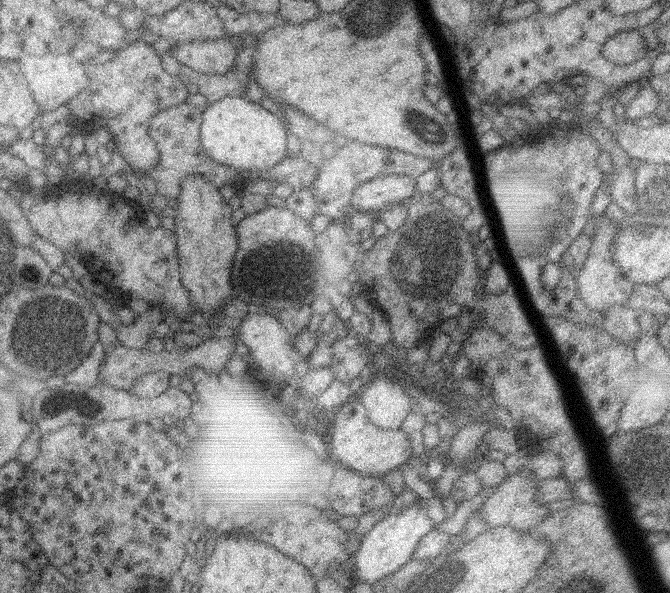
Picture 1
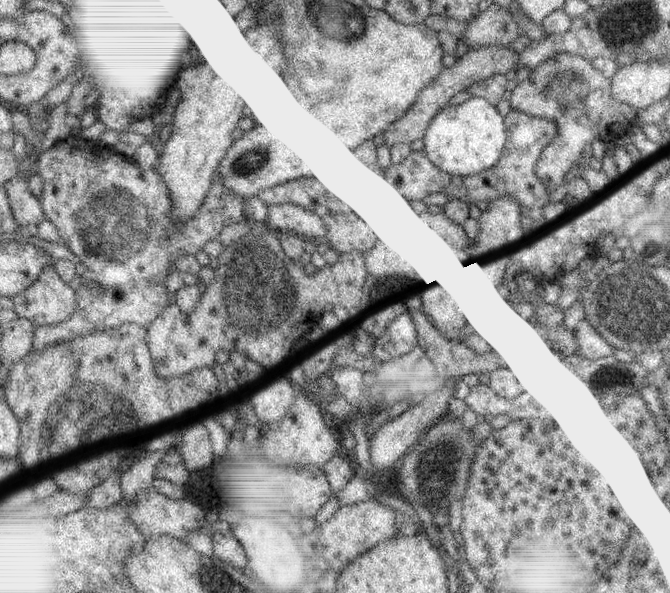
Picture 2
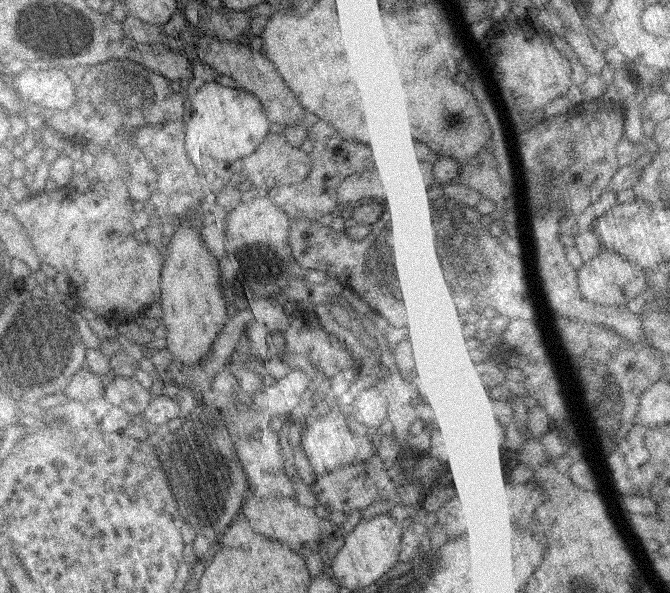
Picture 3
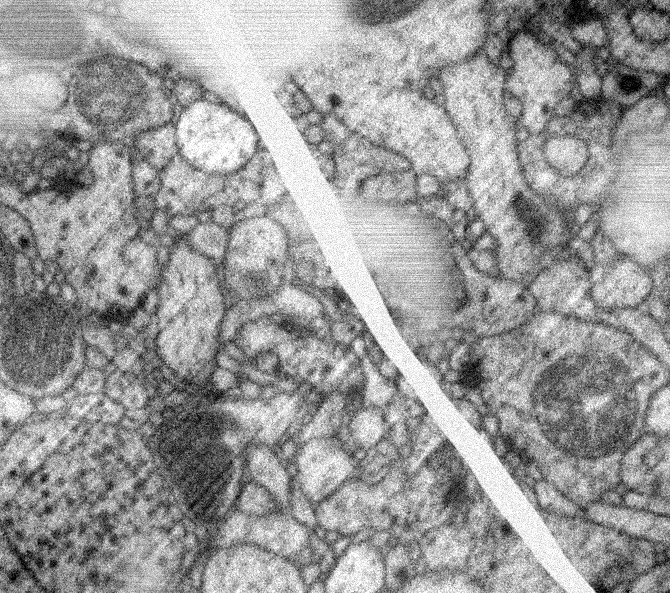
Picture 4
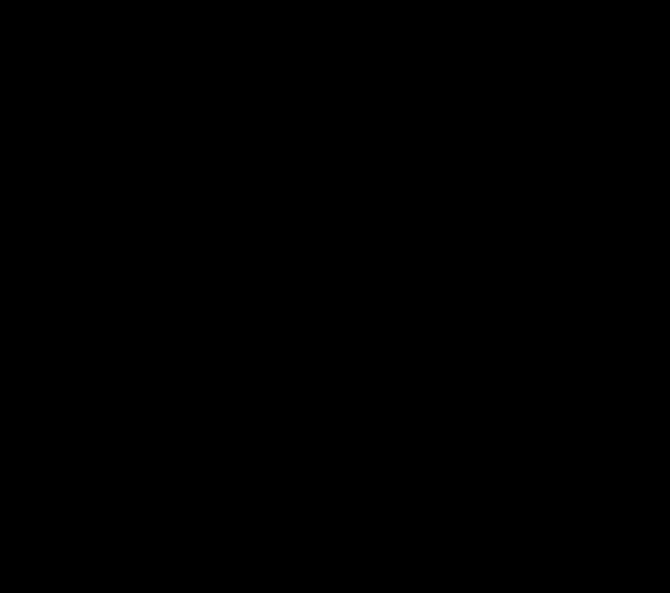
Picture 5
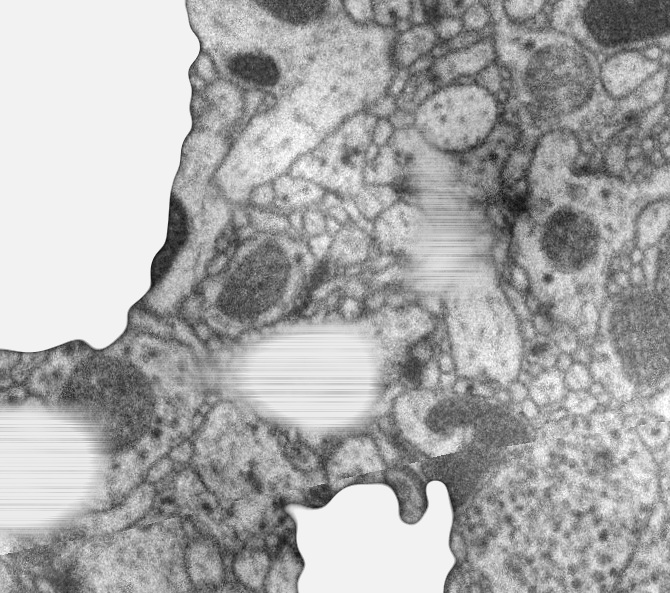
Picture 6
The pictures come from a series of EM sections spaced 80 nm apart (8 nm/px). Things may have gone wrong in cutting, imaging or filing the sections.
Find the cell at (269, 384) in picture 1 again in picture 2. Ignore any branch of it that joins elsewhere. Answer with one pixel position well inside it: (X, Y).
(400, 336)

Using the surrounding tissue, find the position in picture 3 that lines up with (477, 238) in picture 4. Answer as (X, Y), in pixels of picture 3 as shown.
(507, 223)

